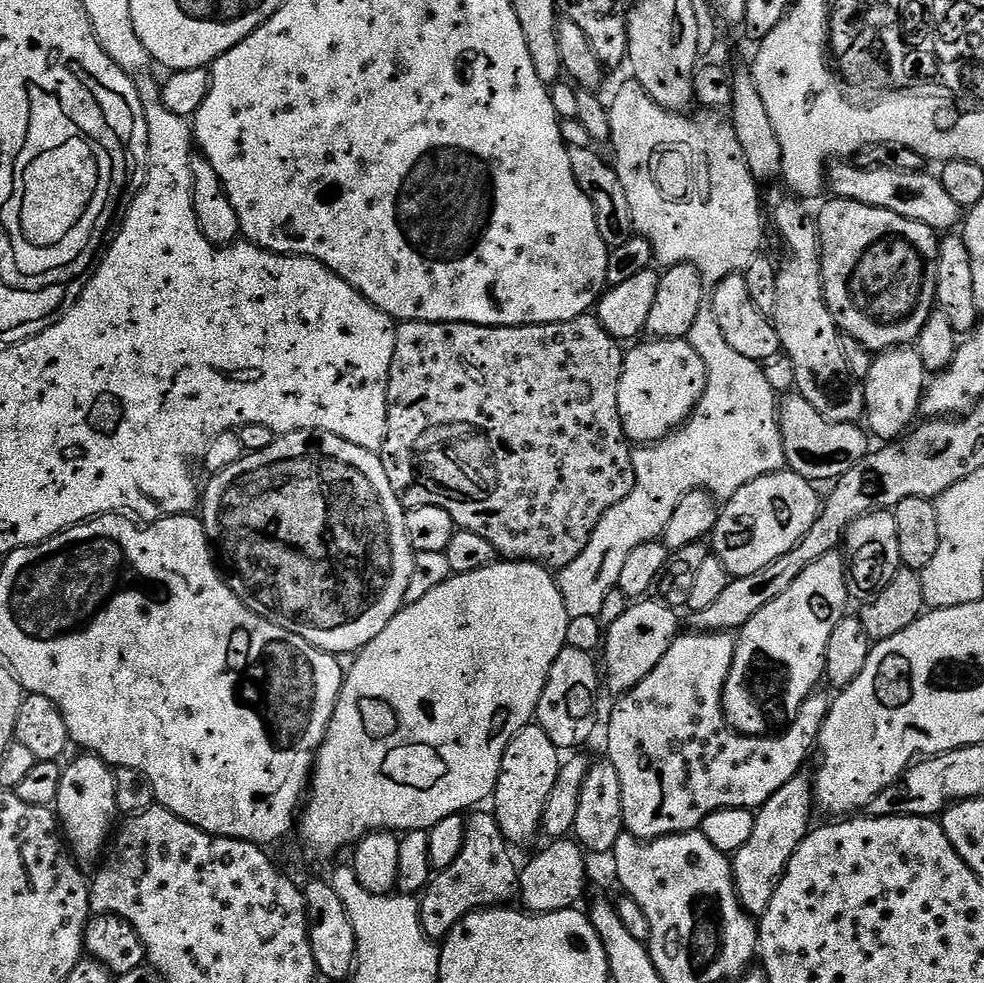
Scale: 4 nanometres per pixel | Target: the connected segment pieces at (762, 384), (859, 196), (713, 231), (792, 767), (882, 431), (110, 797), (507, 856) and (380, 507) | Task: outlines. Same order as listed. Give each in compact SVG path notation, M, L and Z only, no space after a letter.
M711 310L700 312L698 318L694 318L694 326L690 326L687 339L706 366L706 390L688 421L680 425L672 435L659 440L657 444L645 444L633 451L632 465L636 479L634 490L630 490L630 494L625 500L618 502L618 506L610 506L610 510L602 514L602 522L594 526L594 534L590 534L586 550L582 550L582 554L578 554L578 558L570 562L570 566L559 569L558 583L571 618L591 615L599 617L606 596L618 588L626 558L630 558L630 554L634 554L638 546L663 537L674 510L678 510L678 502L682 502L686 494L703 490L715 496L717 501L726 502L731 496L738 494L742 486L754 482L754 478L768 476L785 467L778 395L772 389L767 374L760 369L763 367L731 348L730 342L726 342L722 335L722 326L718 326Z
M840 162L836 169L829 171L826 184L831 195L842 200L862 202L866 206L878 206L886 210L894 210L894 214L902 214L902 218L910 218L936 229L937 233L948 234L959 229L962 224L962 209L950 194L946 194L946 186L935 175L928 176L922 172L896 172L893 168L857 168L855 163Z
M629 82L624 84L616 92L616 97L610 100L608 117L610 118L610 130L612 139L610 147L616 151L614 167L618 178L622 182L622 190L626 190L626 202L630 202L630 214L632 215L633 229L639 235L644 236L652 244L652 252L657 265L664 268L672 268L675 264L692 264L702 274L705 285L715 286L721 284L727 276L742 274L754 262L757 256L761 255L764 244L764 224L766 228L766 216L762 211L762 192L759 192L758 181L750 174L750 166L746 166L746 158L742 154L742 146L738 146L738 138L732 133L731 123L719 120L716 114L700 114L697 120L691 120L688 114L670 112L667 108L658 106L646 94L646 90L641 84Z
M689 631L689 636L685 634L677 635L676 641L666 650L666 658L634 686L634 690L623 693L620 700L612 708L612 713L608 716L608 752L607 759L611 760L614 770L618 770L618 782L622 782L622 810L624 811L624 826L629 836L635 836L637 840L645 842L650 840L660 840L664 836L680 836L684 832L695 832L700 824L710 814L714 814L720 808L751 808L758 810L764 805L775 792L782 790L790 778L801 775L804 763L808 760L808 755L813 755L820 739L820 731L824 725L824 720L828 717L830 707L829 697L824 697L820 690L809 696L808 701L800 707L800 712L796 719L788 725L783 734L773 734L770 736L745 736L743 732L737 732L728 722L728 715L724 713L724 687L726 678L730 674L730 666L734 662L734 650L736 649L736 636L730 632L698 632Z
M915 347L892 348L879 353L872 361L870 374L862 383L867 431L875 439L877 436L880 442L899 441L917 423L920 402L924 399L926 373Z
M80 754L69 768L63 769L54 811L62 825L63 835L70 841L70 851L77 861L101 859L113 831L112 819L117 819L118 816L114 802L115 785L115 771L101 756L95 754Z
M476 810L467 817L466 842L462 854L444 872L433 875L420 900L420 921L424 933L434 942L443 941L471 912L481 908L508 906L517 899L520 891L520 868L512 857L513 845L502 834L491 811Z
M302 430L301 432L285 432L277 435L276 441L266 450L249 452L244 455L230 470L222 470L211 477L208 489L202 492L202 519L208 539L218 549L219 559L224 559L223 567L227 572L227 582L241 602L254 610L262 618L282 626L282 630L290 630L290 634L298 634L298 638L306 638L324 652L339 654L342 652L359 653L394 618L404 607L406 586L410 586L410 574L416 569L416 553L410 546L410 538L406 538L405 509L400 499L394 494L394 486L390 486L390 478L386 478L384 461L377 453L362 450L362 446L354 446L354 442L346 442L338 438L338 434L330 434L322 430Z

